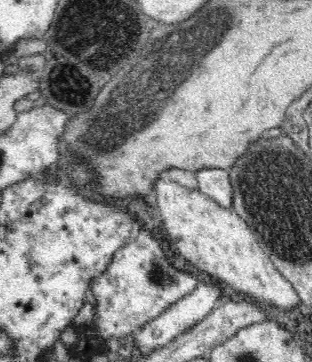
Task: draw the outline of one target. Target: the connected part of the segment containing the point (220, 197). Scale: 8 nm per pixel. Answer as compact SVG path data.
M208 168L195 174L202 193L214 199L219 206L232 209L234 190L230 183L228 170Z

